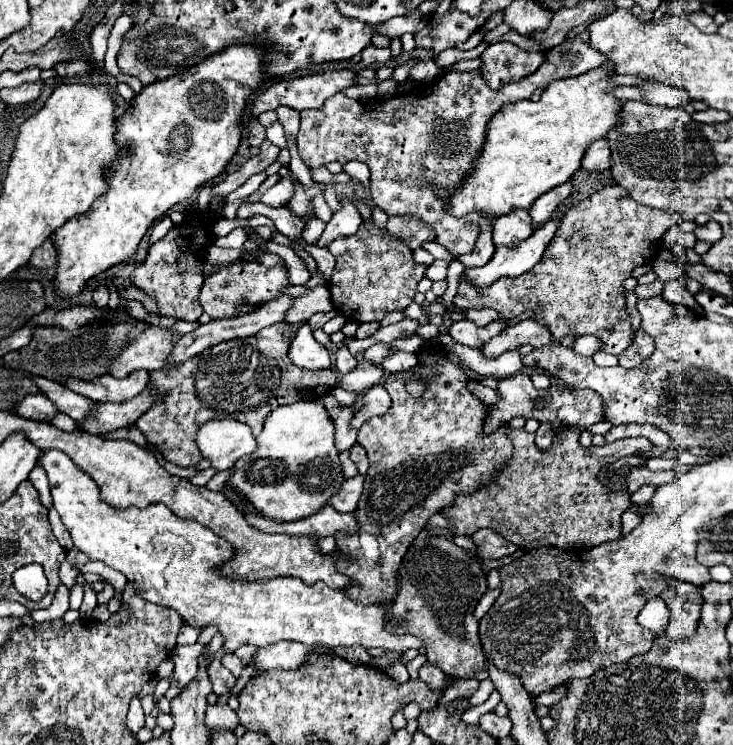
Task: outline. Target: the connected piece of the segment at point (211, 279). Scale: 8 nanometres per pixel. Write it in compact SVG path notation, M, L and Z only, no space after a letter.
M239 259L229 265L221 265L213 273L205 275L205 283L201 287L201 307L207 315L211 315L211 319L229 319L237 317L237 307L243 303L261 307L263 303L277 299L285 287L291 287L285 265L263 267L257 261Z

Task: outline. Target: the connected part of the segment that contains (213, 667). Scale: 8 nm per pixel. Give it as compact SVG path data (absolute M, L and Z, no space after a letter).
M213 659L209 665L209 679L213 685L213 693L217 695L225 695L233 689L235 685L235 677L221 665L219 659Z

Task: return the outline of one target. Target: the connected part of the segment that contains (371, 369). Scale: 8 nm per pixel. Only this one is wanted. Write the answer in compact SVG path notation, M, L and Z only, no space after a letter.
M363 359L355 369L351 369L347 375L341 377L339 387L363 395L369 387L381 383L383 377L385 377L385 371L381 365L371 365L369 361Z

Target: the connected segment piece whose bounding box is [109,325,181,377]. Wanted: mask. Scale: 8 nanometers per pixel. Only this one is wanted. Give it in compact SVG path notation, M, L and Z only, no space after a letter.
M153 325L121 351L109 367L109 373L113 377L127 377L137 369L163 369L173 353L173 347L177 345L177 339L181 339L179 333Z

